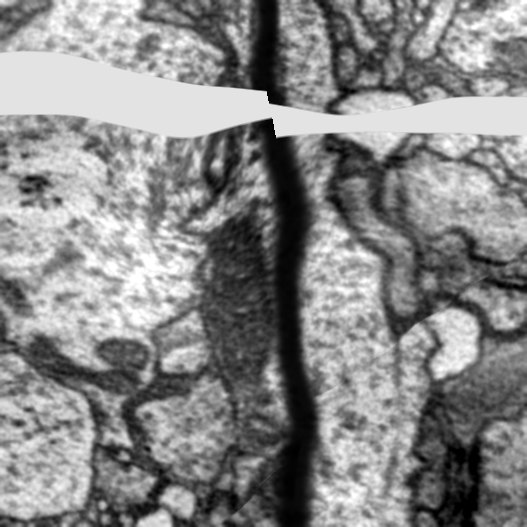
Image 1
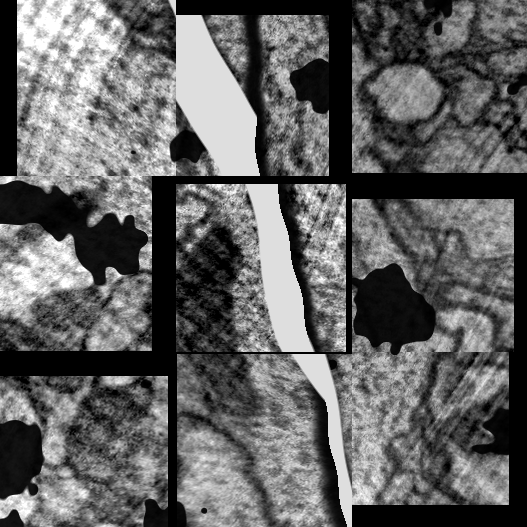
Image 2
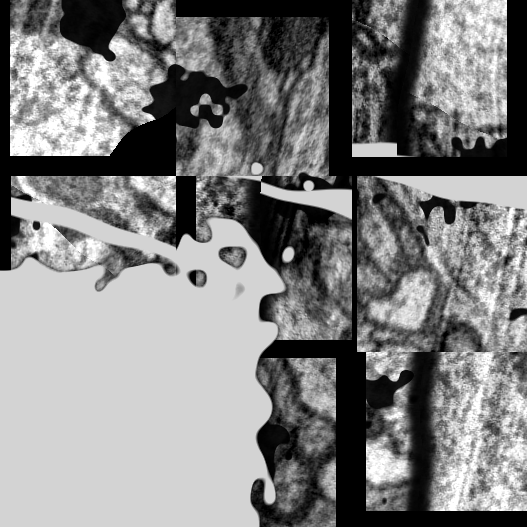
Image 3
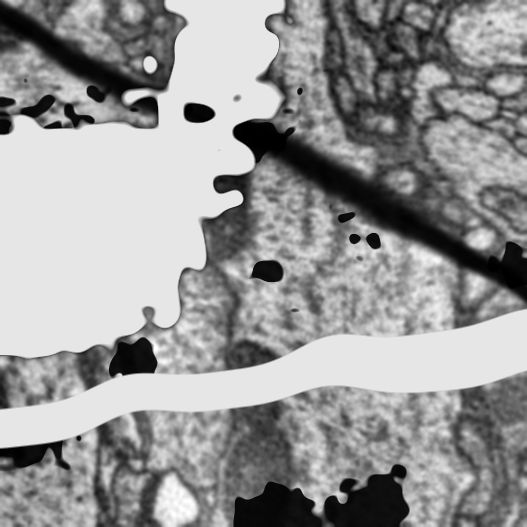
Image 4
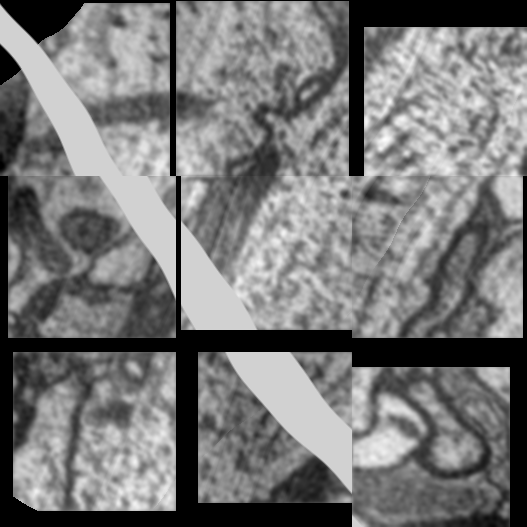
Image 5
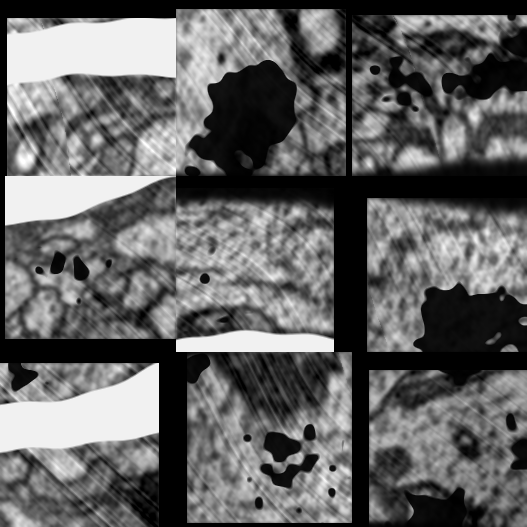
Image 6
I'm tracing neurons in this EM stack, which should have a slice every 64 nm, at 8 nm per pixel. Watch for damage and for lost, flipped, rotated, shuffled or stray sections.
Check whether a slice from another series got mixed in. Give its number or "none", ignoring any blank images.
none

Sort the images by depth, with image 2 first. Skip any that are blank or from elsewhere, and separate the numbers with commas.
2, 5, 1, 3, 4, 6

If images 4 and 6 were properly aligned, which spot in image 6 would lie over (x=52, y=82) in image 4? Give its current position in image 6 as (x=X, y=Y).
(x=245, y=33)

